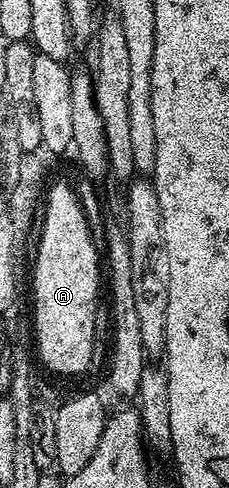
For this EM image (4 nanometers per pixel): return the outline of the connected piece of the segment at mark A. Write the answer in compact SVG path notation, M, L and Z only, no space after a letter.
M50 185L47 197L43 202L43 216L45 212L45 223L41 226L41 243L37 246L37 263L33 266L33 330L37 333L36 357L41 357L41 362L49 370L57 374L81 374L85 369L93 366L93 337L95 336L95 324L99 320L97 314L97 262L99 266L99 246L89 229L89 221L85 219L85 210L81 206L81 200L76 189L69 186Z

